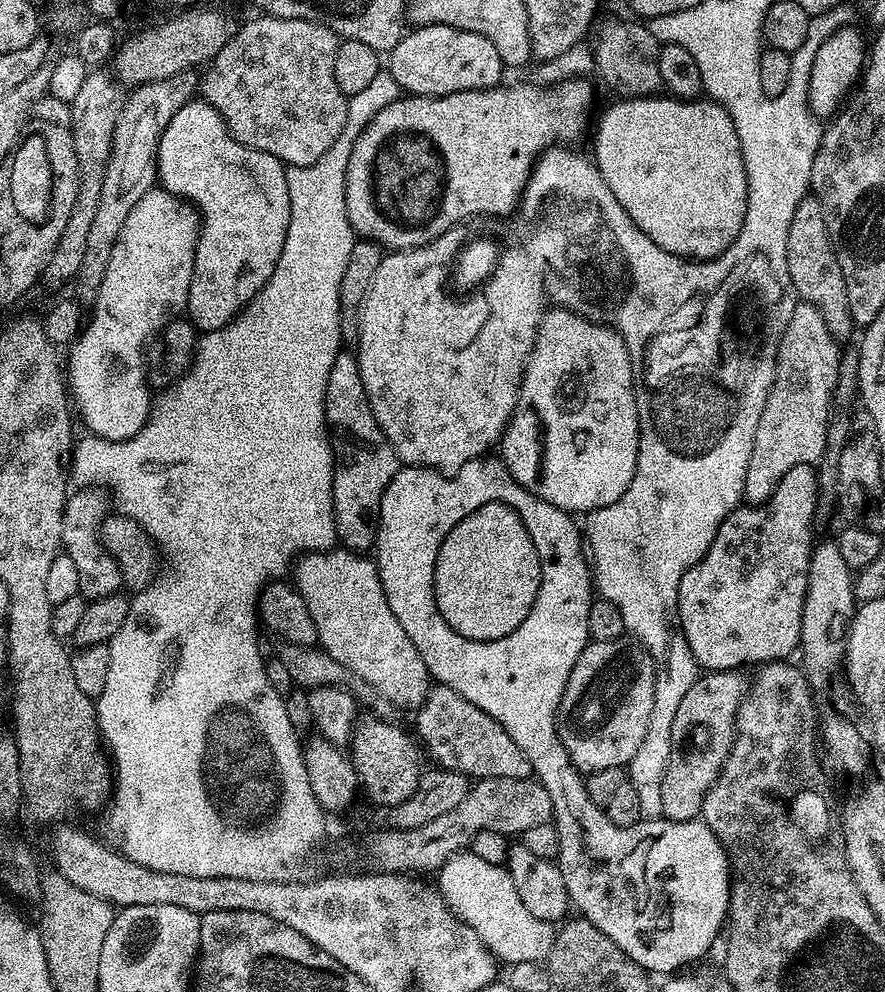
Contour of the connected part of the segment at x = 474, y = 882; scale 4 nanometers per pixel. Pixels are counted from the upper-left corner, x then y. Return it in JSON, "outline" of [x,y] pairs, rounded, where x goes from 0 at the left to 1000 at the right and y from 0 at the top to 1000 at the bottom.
{"outline":[[[530,857],[519,859],[516,863],[503,869],[495,877],[497,891],[495,898],[504,913],[527,933],[531,933],[545,946],[545,950],[556,959],[562,969],[574,972],[601,972],[605,968],[614,969],[624,957],[625,932],[612,929],[590,913],[590,905],[585,905],[585,897],[581,897],[581,889],[576,885],[573,874],[555,871],[540,865]]]}

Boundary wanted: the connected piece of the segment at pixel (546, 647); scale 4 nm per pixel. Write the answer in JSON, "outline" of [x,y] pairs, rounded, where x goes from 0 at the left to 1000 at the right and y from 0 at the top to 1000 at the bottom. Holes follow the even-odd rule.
{"outline":[[[553,462],[533,464],[529,471],[518,474],[512,480],[501,480],[497,476],[492,476],[489,472],[471,472],[469,470],[453,471],[452,475],[445,478],[442,488],[436,490],[436,494],[432,498],[432,506],[429,507],[429,537],[425,539],[425,550],[423,553],[423,568],[432,593],[436,599],[436,607],[441,607],[441,615],[445,615],[445,623],[450,623],[454,627],[454,631],[459,635],[459,639],[463,639],[463,647],[468,647],[470,654],[477,659],[477,663],[484,672],[484,680],[489,686],[503,690],[506,694],[512,694],[518,700],[522,700],[522,704],[527,704],[531,708],[536,708],[536,712],[540,712],[560,725],[571,734],[572,738],[576,740],[576,744],[585,750],[586,755],[592,756],[594,764],[601,773],[601,782],[610,787],[610,791],[617,796],[617,800],[621,800],[621,813],[624,814],[624,827],[631,837],[631,857],[633,862],[631,870],[633,872],[633,880],[640,889],[640,897],[642,898],[642,906],[645,914],[651,915],[656,924],[666,927],[671,933],[676,933],[676,938],[687,942],[689,950],[694,950],[701,957],[711,964],[714,969],[721,974],[725,974],[733,981],[753,980],[750,982],[764,982],[773,976],[776,972],[782,972],[785,968],[791,967],[798,963],[805,956],[805,951],[809,947],[815,947],[816,936],[819,934],[823,925],[823,910],[825,909],[825,901],[827,900],[827,876],[823,870],[823,863],[818,859],[816,849],[802,837],[802,833],[795,831],[794,826],[788,825],[785,827],[751,827],[749,825],[742,826],[724,826],[723,830],[716,833],[694,833],[694,829],[689,829],[686,818],[679,811],[672,810],[669,807],[669,802],[664,799],[664,792],[661,783],[650,774],[644,768],[644,760],[640,756],[640,752],[635,752],[635,748],[628,739],[628,712],[633,709],[635,700],[640,696],[640,688],[644,683],[644,673],[649,671],[651,666],[651,658],[662,652],[667,647],[664,639],[664,624],[667,623],[667,611],[671,604],[671,583],[667,578],[667,565],[662,556],[662,548],[658,543],[658,532],[653,527],[650,528],[647,521],[641,516],[636,516],[631,510],[621,510],[621,506],[616,504],[607,504],[599,494],[594,494],[577,480],[573,472],[563,470],[559,463]],[[562,508],[571,508],[577,510],[583,508],[583,513],[592,516],[590,526],[594,526],[597,532],[601,532],[601,544],[606,544],[606,552],[610,552],[610,565],[615,565],[615,593],[608,593],[607,607],[599,614],[599,619],[582,635],[576,635],[576,639],[567,639],[567,643],[558,643],[557,645],[541,645],[540,643],[528,642],[518,639],[518,635],[513,631],[508,631],[508,626],[502,622],[504,616],[499,612],[499,605],[495,600],[494,589],[490,588],[490,571],[495,569],[495,558],[497,557],[497,548],[501,544],[505,544],[506,540],[518,530],[518,526],[522,526],[522,522],[527,522],[527,518],[533,518],[541,514],[550,513],[553,510]]]}

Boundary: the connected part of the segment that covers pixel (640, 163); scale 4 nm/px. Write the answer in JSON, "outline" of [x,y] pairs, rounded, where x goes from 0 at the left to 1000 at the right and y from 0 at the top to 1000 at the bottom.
{"outline":[[[742,95],[740,97],[715,97],[713,99],[701,99],[695,102],[678,117],[673,125],[673,157],[671,164],[677,171],[678,177],[689,188],[689,196],[703,204],[703,212],[730,236],[741,245],[745,250],[753,252],[763,258],[772,258],[779,262],[794,264],[807,262],[824,250],[834,240],[838,232],[838,224],[843,220],[843,204],[845,203],[845,177],[841,174],[841,160],[836,154],[834,135],[829,131],[829,123],[823,120],[823,113],[815,109],[806,101],[788,99],[782,101],[763,100],[755,95]]]}

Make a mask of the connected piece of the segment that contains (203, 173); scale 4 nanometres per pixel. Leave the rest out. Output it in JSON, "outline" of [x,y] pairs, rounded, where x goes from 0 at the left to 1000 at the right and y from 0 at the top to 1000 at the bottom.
{"outline":[[[223,99],[205,104],[192,119],[179,143],[176,175],[180,189],[212,203],[228,216],[210,319],[227,336],[241,335],[260,326],[296,294],[305,276],[310,276],[310,268],[319,256],[323,232],[328,228],[328,192],[323,192],[323,166],[310,159],[310,155],[301,155],[266,141],[246,111],[242,111],[234,101]]]}

